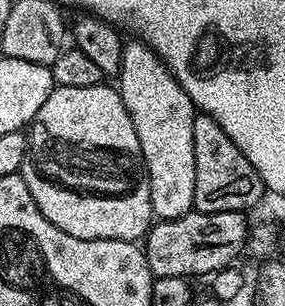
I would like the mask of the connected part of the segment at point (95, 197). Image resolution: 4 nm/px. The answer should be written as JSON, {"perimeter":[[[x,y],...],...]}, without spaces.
{"perimeter":[[[114,85],[90,86],[89,88],[65,88],[56,86],[51,95],[41,104],[37,116],[32,120],[27,137],[27,151],[24,154],[21,173],[37,208],[61,232],[69,232],[69,236],[77,236],[81,240],[125,240],[126,242],[138,243],[146,235],[153,225],[151,201],[149,200],[149,176],[147,165],[141,152],[141,144],[137,144],[137,132],[133,132],[133,120],[129,120],[129,112],[121,100],[118,89]]]}

